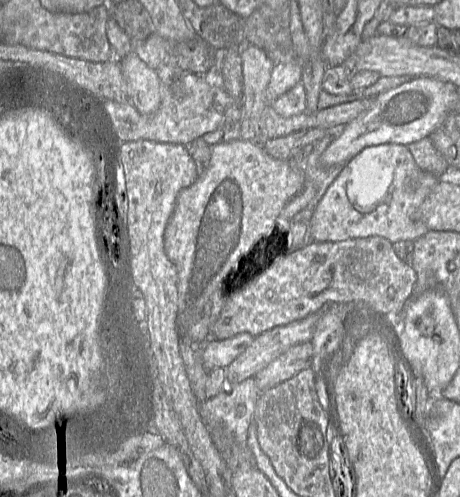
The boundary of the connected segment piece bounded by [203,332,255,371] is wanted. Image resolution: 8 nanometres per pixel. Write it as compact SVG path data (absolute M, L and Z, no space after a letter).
M239 333L234 337L217 340L210 339L203 352L204 367L214 370L232 363L254 340L250 333Z

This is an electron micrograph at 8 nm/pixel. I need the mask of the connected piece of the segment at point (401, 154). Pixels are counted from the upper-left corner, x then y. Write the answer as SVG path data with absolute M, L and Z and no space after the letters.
M386 143L366 147L344 165L317 204L309 222L310 239L315 242L336 242L381 236L392 244L401 240L414 241L429 231L421 221L419 207L438 182L439 177L418 167L406 145Z

